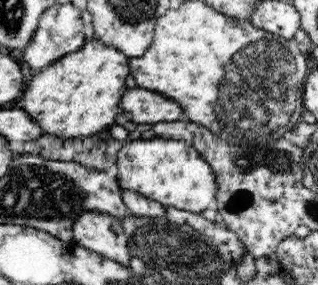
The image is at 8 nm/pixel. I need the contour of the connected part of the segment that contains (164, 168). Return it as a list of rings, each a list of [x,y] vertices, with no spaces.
[[[139,138],[127,141],[119,150],[118,184],[157,201],[164,206],[176,207],[201,214],[216,201],[217,180],[211,165],[203,155],[186,141],[159,138]]]

